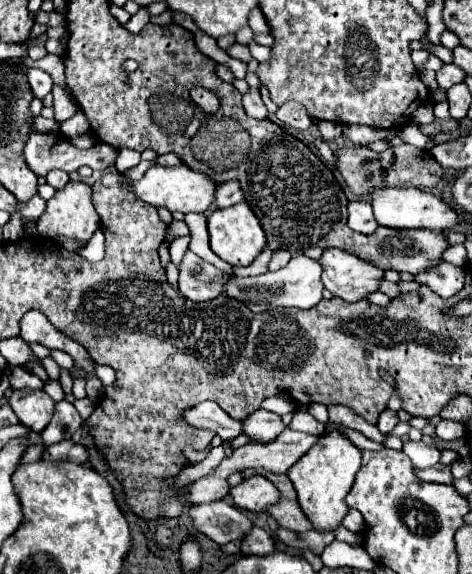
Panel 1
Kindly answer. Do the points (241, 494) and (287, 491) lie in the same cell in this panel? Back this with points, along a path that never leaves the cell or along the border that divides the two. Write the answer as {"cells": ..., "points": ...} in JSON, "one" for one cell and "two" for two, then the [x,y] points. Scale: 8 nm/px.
{"cells":"two","points":[[244,480],[251,476],[264,476],[279,490],[279,500],[271,507],[268,507],[266,511]]}

